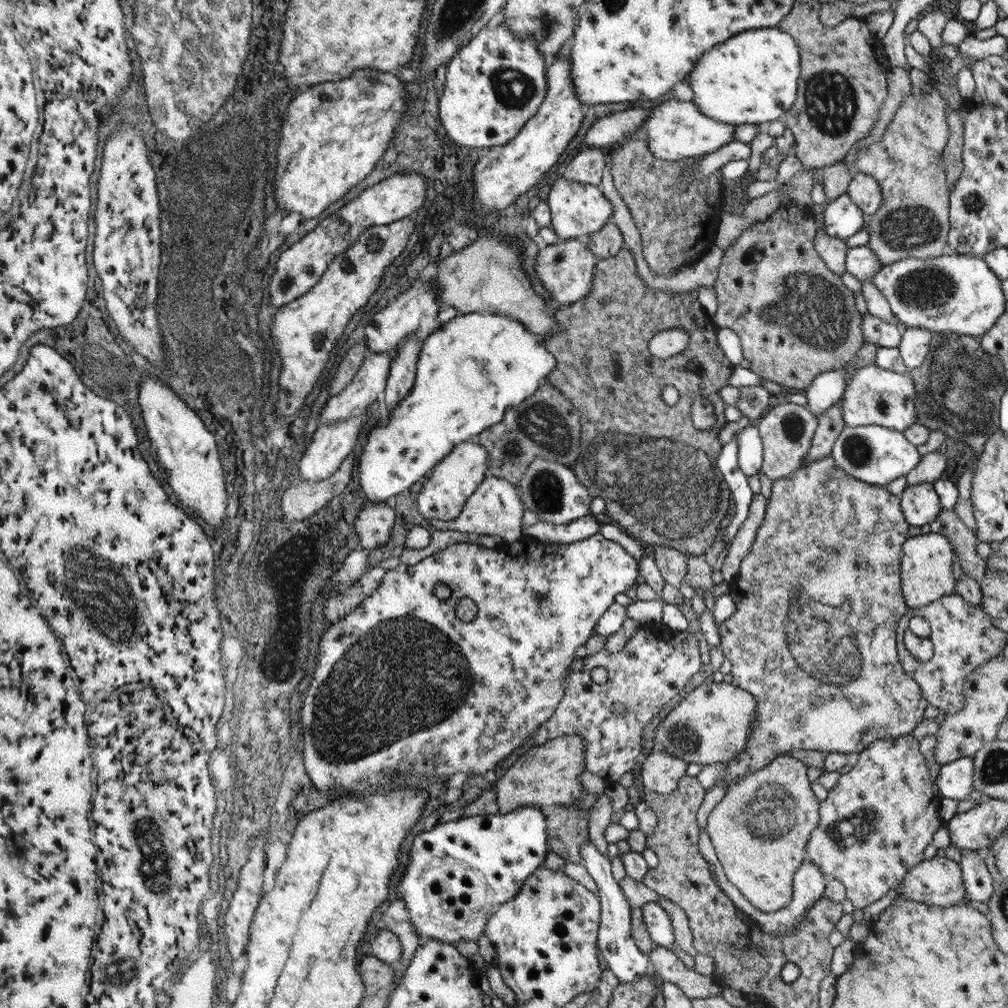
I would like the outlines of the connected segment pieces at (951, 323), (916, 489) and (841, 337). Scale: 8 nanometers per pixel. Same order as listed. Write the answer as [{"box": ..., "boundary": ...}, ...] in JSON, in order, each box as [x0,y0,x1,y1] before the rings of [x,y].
[{"box":[873,254,1005,336],"boundary":[[[943,254],[931,260],[899,260],[883,266],[873,286],[889,302],[891,312],[907,326],[923,326],[931,332],[957,332],[983,336],[1005,314],[1001,278],[979,256]]]},{"box":[901,484,941,526],"boundary":[[[917,484],[901,494],[901,512],[907,526],[931,524],[941,514],[941,502],[933,484]]]},{"box":[713,202,867,390],"boundary":[[[787,202],[779,206],[765,222],[751,226],[725,252],[715,280],[717,312],[713,314],[715,328],[729,328],[741,338],[743,358],[751,362],[755,374],[767,382],[787,386],[789,390],[807,390],[815,376],[841,370],[867,340],[863,336],[863,316],[855,306],[855,292],[851,292],[837,274],[833,274],[815,250],[815,236],[819,224],[811,208]]]}]

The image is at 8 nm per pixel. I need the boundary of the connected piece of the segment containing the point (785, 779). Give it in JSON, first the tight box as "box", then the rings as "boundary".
{"box":[705,756,819,914],"boundary":[[[777,756],[771,764],[749,774],[729,786],[721,802],[711,810],[707,818],[705,832],[709,834],[711,846],[715,850],[715,860],[725,876],[725,880],[747,900],[751,908],[759,914],[773,914],[791,904],[791,876],[795,876],[797,866],[803,860],[803,848],[809,832],[819,826],[817,822],[817,798],[813,798],[807,780],[807,768],[793,756]]]}

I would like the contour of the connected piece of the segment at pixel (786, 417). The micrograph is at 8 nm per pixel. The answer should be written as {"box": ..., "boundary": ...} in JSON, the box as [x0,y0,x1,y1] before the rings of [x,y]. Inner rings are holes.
{"box":[753,400,817,484],"boundary":[[[775,400],[769,412],[753,426],[759,430],[763,446],[761,472],[777,484],[777,480],[787,478],[793,470],[801,466],[801,460],[805,458],[817,430],[817,416],[813,416],[807,408],[795,404],[781,404],[779,400]]]}

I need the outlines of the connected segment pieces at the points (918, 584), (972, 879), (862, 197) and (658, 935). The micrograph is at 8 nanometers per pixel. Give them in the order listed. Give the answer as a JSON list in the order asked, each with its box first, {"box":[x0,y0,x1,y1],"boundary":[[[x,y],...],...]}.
[{"box":[901,534,953,608],"boundary":[[[919,534],[915,538],[909,538],[903,546],[903,558],[901,558],[901,594],[905,598],[905,604],[909,608],[923,608],[943,596],[953,594],[953,576],[951,576],[951,542],[947,536],[939,534]]]},{"box":[959,850,995,902],"boundary":[[[961,850],[959,866],[961,866],[961,878],[963,878],[963,888],[965,888],[967,900],[989,902],[989,898],[995,890],[995,880],[987,872],[987,866],[983,862],[983,852]]]},{"box":[847,172,883,216],"boundary":[[[853,172],[853,178],[851,178],[849,188],[847,188],[847,194],[863,210],[863,214],[869,214],[869,216],[875,216],[877,210],[883,204],[881,186],[873,180],[873,176]]]},{"box":[643,904,675,952],"boundary":[[[645,904],[643,906],[643,920],[645,920],[645,930],[649,940],[657,948],[665,948],[673,952],[675,946],[675,936],[673,936],[673,924],[669,916],[663,912],[661,906],[655,904]]]}]

